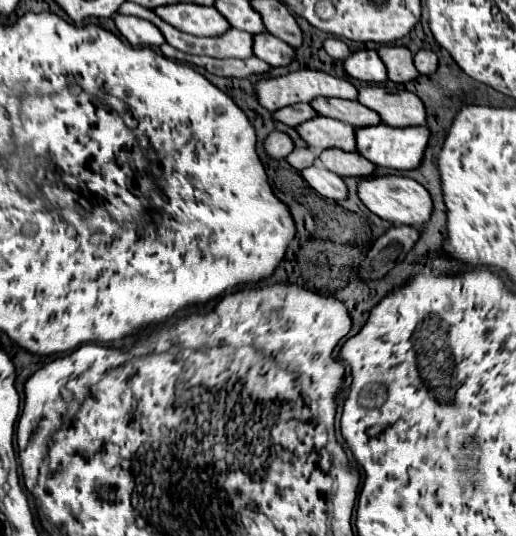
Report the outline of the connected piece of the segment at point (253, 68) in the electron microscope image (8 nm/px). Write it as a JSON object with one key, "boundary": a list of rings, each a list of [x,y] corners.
{"boundary":[[[169,44],[161,46],[161,52],[171,58],[171,60],[179,60],[179,62],[187,62],[187,64],[197,64],[203,66],[205,70],[209,70],[211,74],[217,76],[225,76],[225,78],[249,78],[249,76],[261,76],[265,72],[271,70],[271,66],[263,60],[259,60],[257,56],[251,56],[247,60],[219,60],[219,58],[211,58],[211,56],[193,56],[193,54],[185,54]]]}

